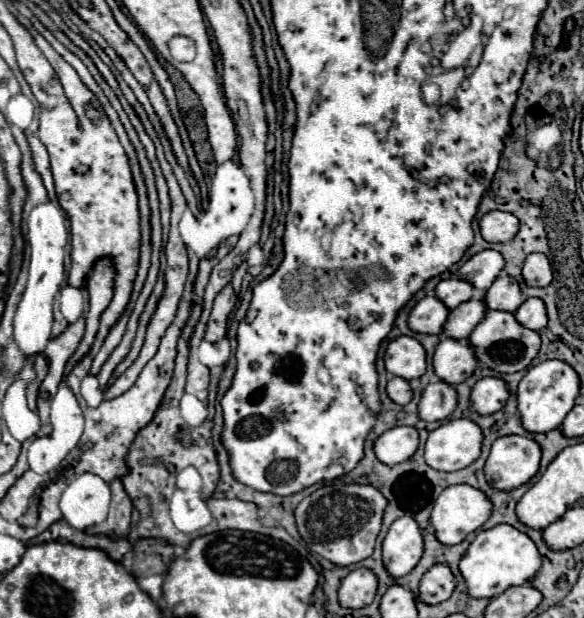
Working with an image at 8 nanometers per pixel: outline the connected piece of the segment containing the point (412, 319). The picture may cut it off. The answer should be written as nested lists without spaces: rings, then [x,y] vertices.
[[[426,296],[408,314],[408,328],[420,334],[440,334],[448,318],[448,308],[436,300],[436,296]]]

